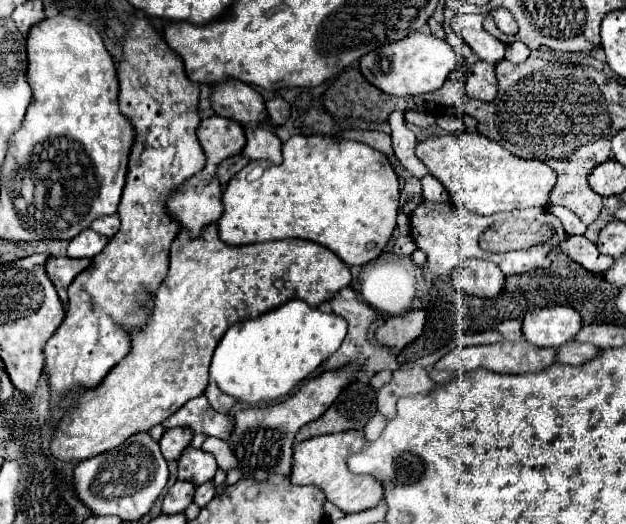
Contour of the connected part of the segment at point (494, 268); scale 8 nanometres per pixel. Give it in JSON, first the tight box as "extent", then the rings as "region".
{"extent":[451,258,505,298],"region":[[[481,258],[461,262],[451,273],[451,283],[457,291],[477,298],[495,298],[505,284],[505,274],[497,264]]]}

